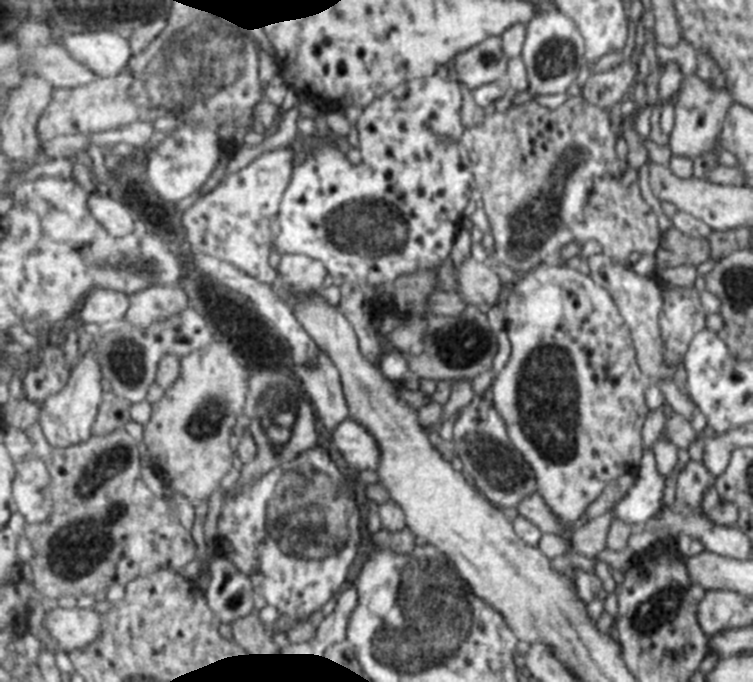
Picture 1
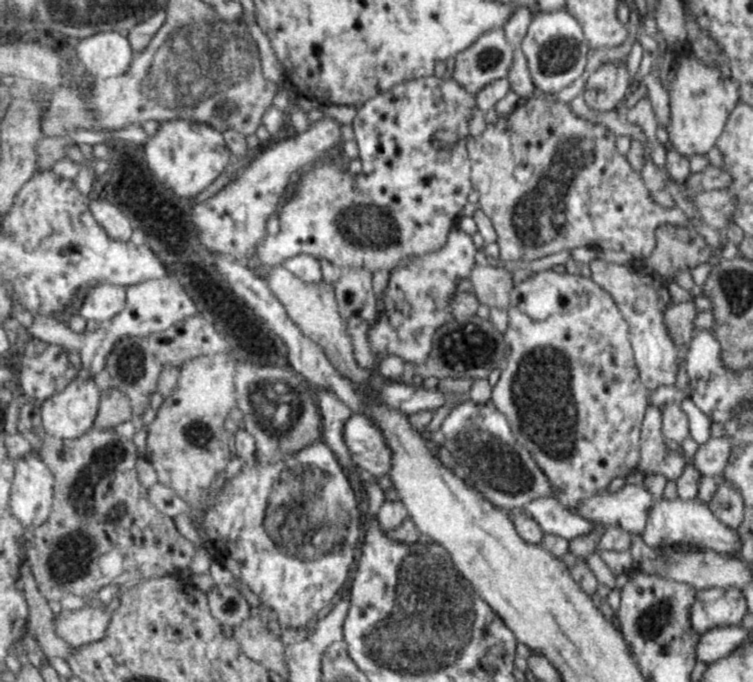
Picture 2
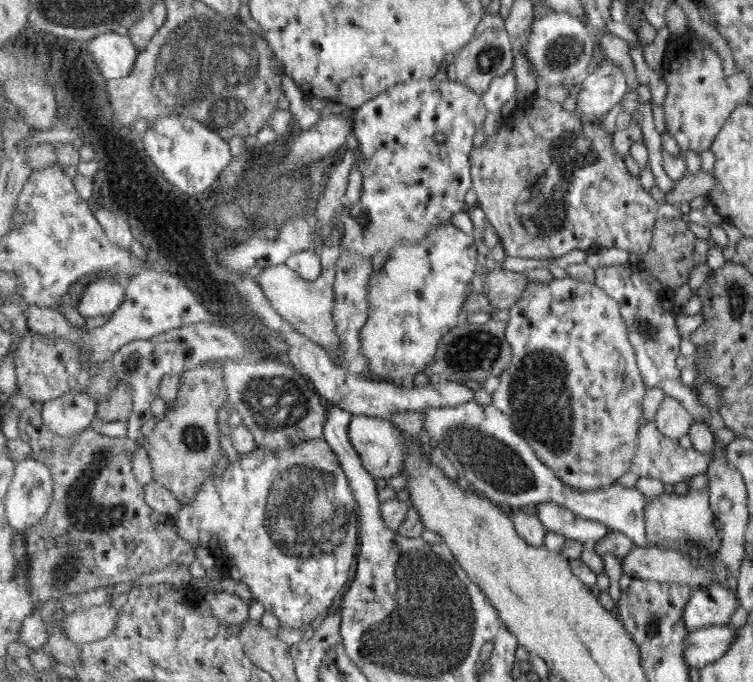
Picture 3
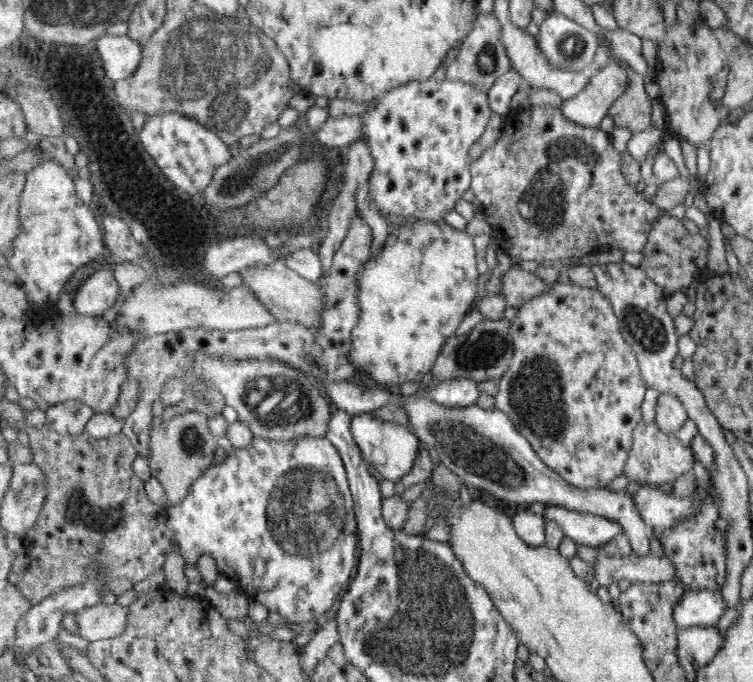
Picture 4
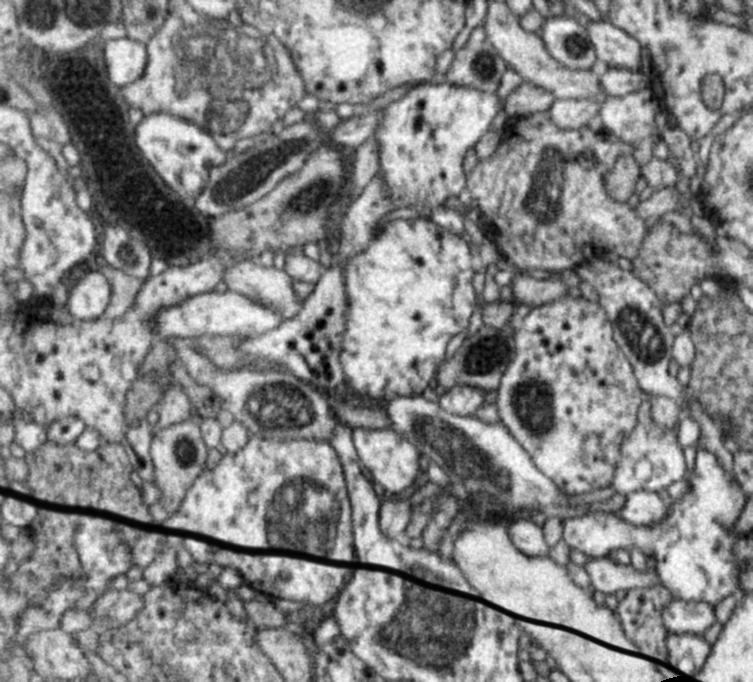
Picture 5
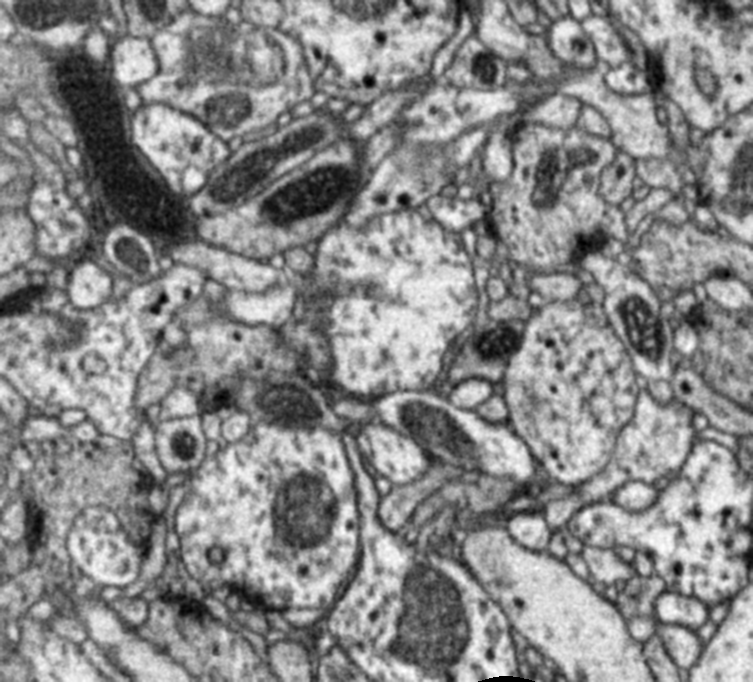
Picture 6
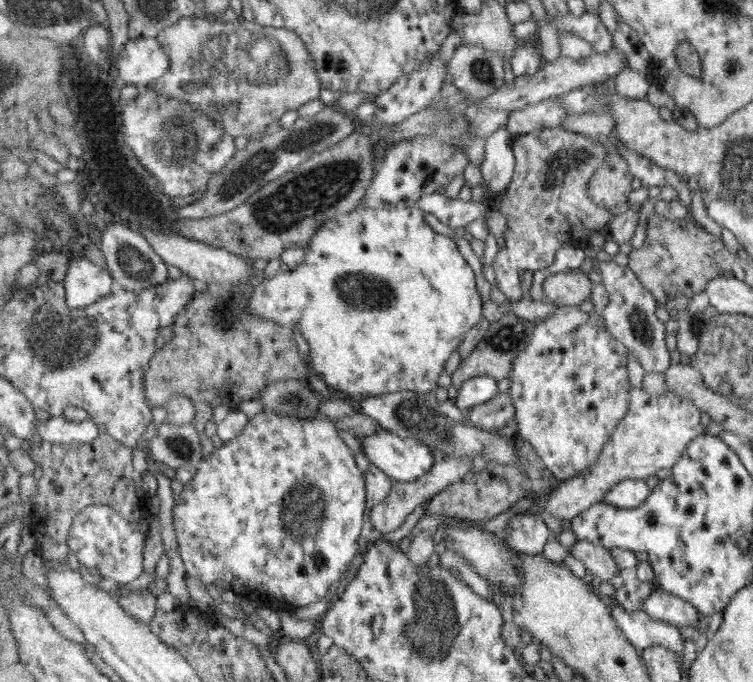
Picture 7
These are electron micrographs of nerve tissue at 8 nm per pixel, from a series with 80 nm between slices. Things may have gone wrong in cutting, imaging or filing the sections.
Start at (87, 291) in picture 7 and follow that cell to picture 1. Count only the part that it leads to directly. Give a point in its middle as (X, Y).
(102, 306)

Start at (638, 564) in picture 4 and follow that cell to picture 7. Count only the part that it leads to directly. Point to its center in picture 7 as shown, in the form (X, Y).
(602, 564)

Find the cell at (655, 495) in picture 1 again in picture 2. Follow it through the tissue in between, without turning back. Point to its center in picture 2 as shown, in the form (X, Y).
(631, 507)

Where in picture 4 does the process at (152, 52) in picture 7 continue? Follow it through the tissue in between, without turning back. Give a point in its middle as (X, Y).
(121, 54)

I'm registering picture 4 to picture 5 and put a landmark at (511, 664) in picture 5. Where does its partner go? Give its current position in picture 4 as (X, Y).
(509, 671)

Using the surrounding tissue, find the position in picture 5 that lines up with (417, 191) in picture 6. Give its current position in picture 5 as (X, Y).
(416, 194)

